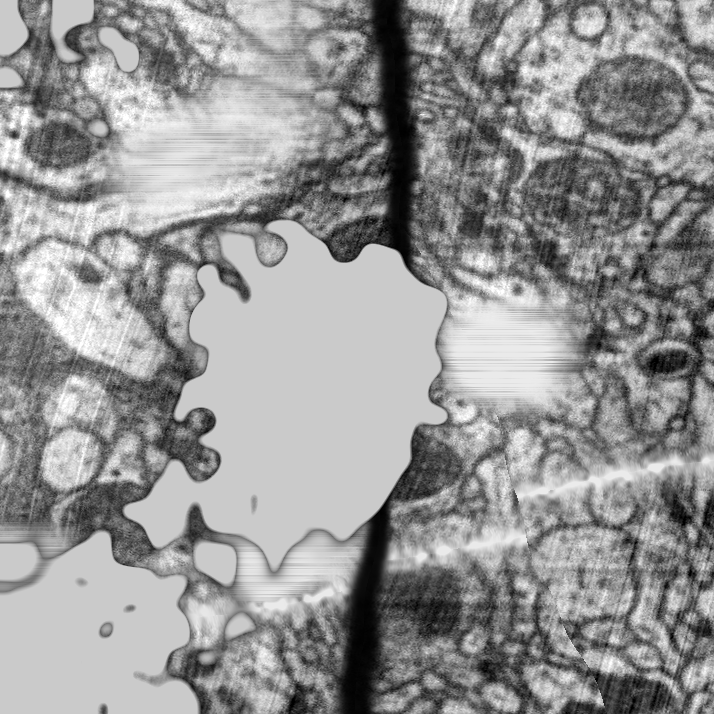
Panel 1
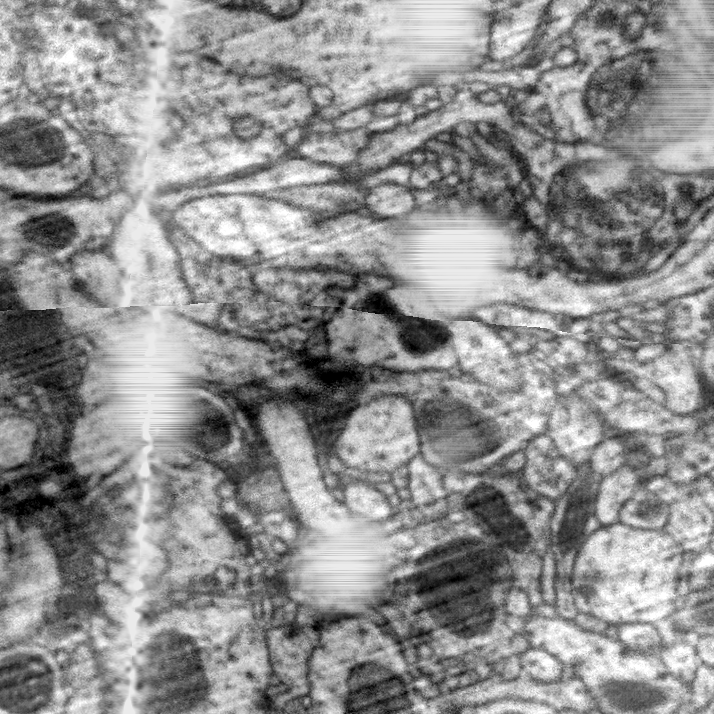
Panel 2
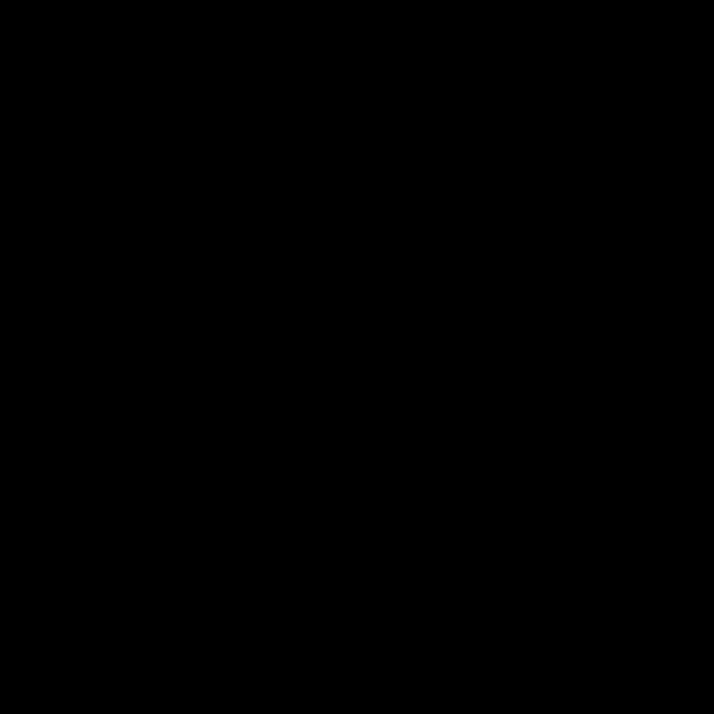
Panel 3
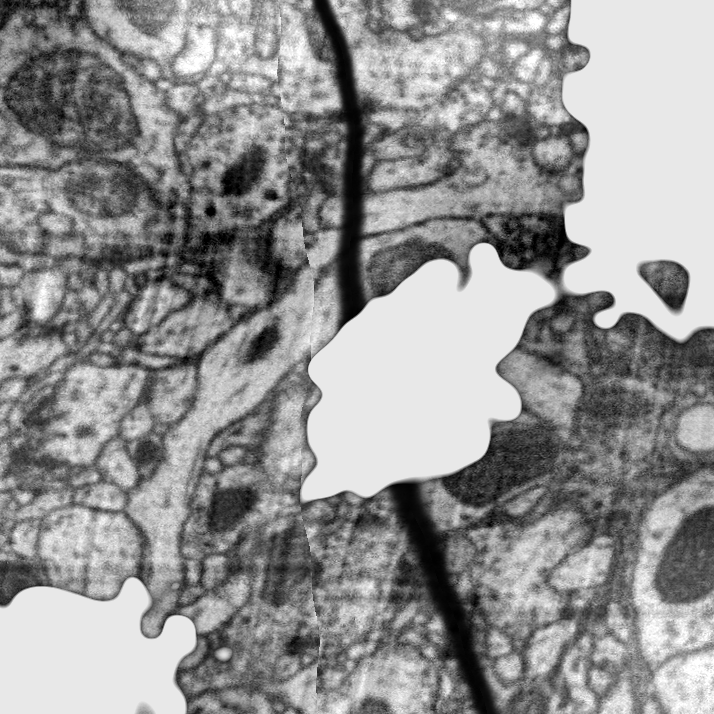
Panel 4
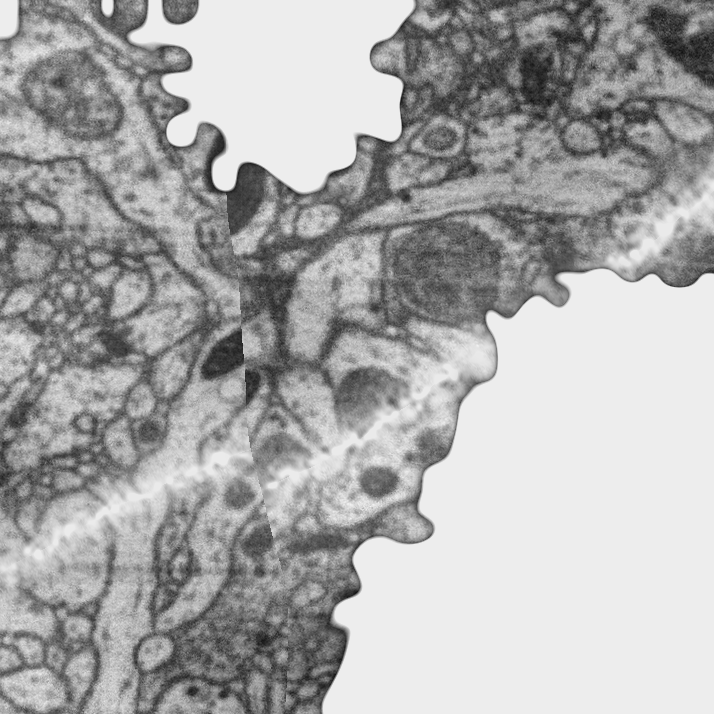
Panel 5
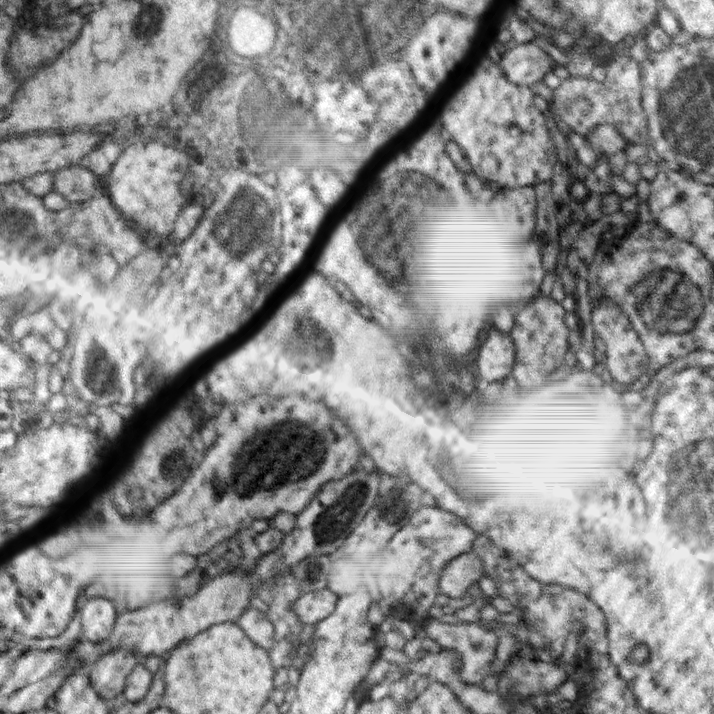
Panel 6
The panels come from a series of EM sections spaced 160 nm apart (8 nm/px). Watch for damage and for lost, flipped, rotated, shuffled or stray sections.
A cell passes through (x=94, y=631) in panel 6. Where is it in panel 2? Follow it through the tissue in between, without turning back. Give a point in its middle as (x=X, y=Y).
(x=542, y=665)

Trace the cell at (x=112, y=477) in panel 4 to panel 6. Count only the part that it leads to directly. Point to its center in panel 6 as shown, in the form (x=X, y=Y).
(x=311, y=608)

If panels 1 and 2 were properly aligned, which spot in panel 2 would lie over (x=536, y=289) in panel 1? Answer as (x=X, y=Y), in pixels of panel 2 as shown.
(x=559, y=290)

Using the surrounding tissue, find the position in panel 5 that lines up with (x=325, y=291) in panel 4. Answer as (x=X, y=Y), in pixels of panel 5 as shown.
(x=299, y=301)

